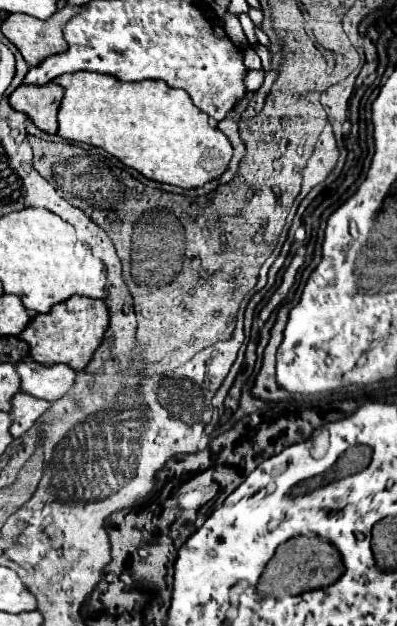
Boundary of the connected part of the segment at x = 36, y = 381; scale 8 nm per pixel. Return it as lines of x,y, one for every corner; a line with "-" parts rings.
24,356
16,364
16,374
20,374
22,392
28,392
30,396
44,400
62,398
76,378
76,372
64,364
42,366
34,362
30,356

